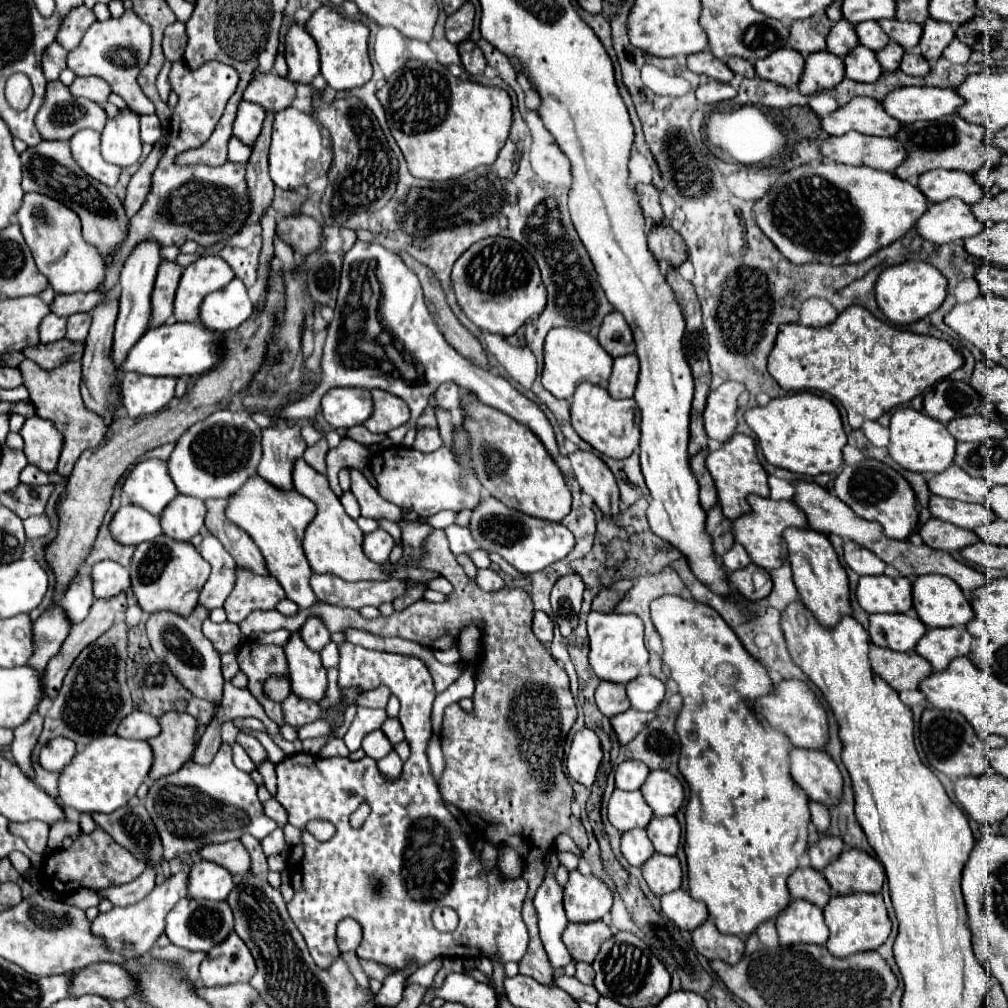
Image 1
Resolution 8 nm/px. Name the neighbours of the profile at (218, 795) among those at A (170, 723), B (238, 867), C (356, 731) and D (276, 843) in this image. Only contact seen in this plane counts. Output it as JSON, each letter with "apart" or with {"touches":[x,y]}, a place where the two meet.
{"A":{"touches":[171,773]},"B":{"touches":[216,843]},"C":"apart","D":{"touches":[269,833]}}

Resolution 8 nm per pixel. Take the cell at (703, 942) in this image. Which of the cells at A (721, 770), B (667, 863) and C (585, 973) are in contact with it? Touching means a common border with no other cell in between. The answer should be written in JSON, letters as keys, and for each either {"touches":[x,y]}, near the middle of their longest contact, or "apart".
{"A":{"touches":[725,933]},"B":"apart","C":"apart"}

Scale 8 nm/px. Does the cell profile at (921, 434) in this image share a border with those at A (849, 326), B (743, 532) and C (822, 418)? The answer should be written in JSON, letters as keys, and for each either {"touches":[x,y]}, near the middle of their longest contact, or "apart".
{"A":{"touches":[899,406]},"B":"apart","C":"apart"}

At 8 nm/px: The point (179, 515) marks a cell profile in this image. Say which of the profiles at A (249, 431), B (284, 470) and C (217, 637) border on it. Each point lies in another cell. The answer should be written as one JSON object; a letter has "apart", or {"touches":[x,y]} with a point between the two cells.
{"A":{"touches":[192,495]},"B":"apart","C":"apart"}

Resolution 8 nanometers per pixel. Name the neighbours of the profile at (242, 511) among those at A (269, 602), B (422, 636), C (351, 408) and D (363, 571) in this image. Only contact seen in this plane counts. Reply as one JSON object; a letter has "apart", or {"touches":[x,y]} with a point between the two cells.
{"A":{"touches":[279,584]},"B":{"touches":[309,607]},"C":"apart","D":{"touches":[307,527]}}

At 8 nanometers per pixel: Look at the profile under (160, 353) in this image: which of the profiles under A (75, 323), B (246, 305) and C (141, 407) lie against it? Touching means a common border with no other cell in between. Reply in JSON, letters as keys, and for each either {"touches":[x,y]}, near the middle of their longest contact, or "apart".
{"A":"apart","B":{"touches":[207,327]},"C":{"touches":[150,375]}}

